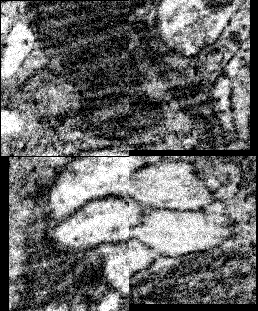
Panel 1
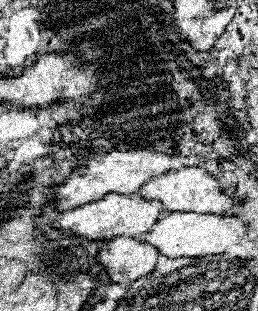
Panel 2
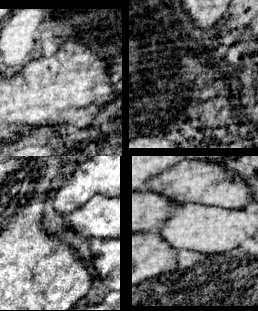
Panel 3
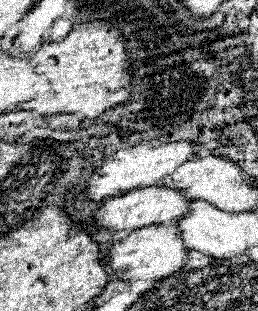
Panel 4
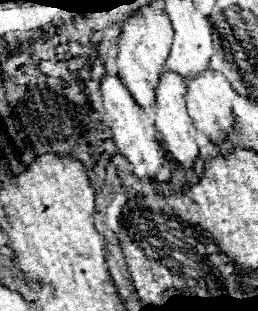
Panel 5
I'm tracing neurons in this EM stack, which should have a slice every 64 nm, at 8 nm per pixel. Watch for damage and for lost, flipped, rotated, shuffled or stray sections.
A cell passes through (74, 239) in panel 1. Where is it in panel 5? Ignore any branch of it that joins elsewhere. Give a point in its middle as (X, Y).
(177, 128)

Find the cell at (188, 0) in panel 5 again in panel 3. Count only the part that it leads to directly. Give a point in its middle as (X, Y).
(210, 230)

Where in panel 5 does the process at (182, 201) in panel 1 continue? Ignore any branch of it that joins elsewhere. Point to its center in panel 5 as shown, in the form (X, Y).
(146, 37)

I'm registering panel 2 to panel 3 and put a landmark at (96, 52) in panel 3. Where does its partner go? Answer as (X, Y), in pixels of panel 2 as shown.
(102, 44)

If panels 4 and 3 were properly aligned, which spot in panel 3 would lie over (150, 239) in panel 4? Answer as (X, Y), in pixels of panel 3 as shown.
(151, 239)

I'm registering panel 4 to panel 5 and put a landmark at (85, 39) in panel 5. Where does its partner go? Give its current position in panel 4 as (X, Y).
(247, 130)

